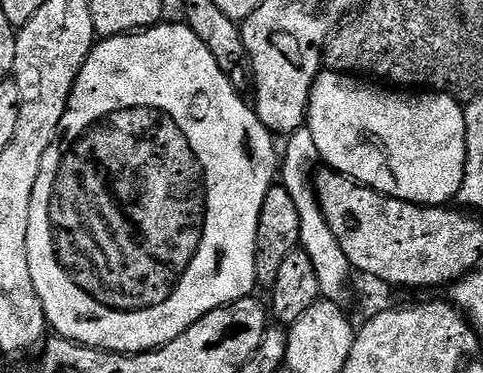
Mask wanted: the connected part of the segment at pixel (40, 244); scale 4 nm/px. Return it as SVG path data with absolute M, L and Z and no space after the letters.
M160 23L151 26L149 29L136 31L121 37L108 37L100 40L95 48L91 50L86 63L81 67L81 71L77 75L75 86L67 100L67 110L59 124L59 135L49 147L49 151L45 151L45 159L41 159L41 175L37 175L37 187L33 187L33 203L29 203L29 235L27 236L29 271L33 275L33 287L37 287L37 295L43 304L48 326L66 341L76 341L78 345L88 345L94 349L107 349L110 353L144 353L150 349L159 349L163 345L168 345L173 339L177 339L177 335L181 335L189 327L193 327L193 323L197 323L197 319L209 315L209 311L217 311L229 303L239 301L243 297L250 297L256 292L254 289L257 289L255 279L257 223L261 215L261 203L265 203L265 195L277 181L276 138L260 123L254 108L248 102L247 105L243 102L244 98L233 87L233 83L229 83L229 79L225 79L225 71L221 71L221 67L217 67L217 59L213 59L213 55L209 52L209 47L205 47L205 43L201 43L201 39L197 39L197 35L193 35L190 27L186 23L179 23L179 25L167 24Z

